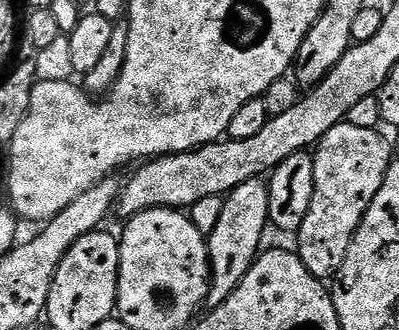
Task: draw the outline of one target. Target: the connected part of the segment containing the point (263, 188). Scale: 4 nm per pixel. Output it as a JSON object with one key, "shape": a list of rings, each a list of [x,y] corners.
{"shape":[[[265,177],[244,180],[224,198],[224,212],[208,236],[210,247],[210,296],[211,307],[217,308],[236,292],[244,276],[252,268],[264,246],[270,220],[270,188]]]}

